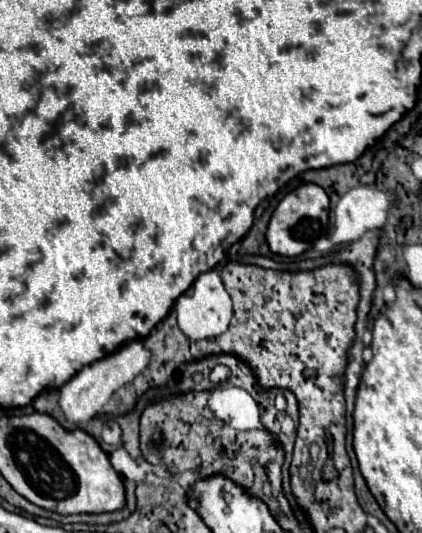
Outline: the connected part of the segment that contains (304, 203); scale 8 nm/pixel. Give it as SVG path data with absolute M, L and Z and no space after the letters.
M301 184L293 192L289 192L279 206L275 208L269 228L267 228L267 244L273 254L281 256L299 256L307 252L315 240L329 234L329 196L317 184Z

